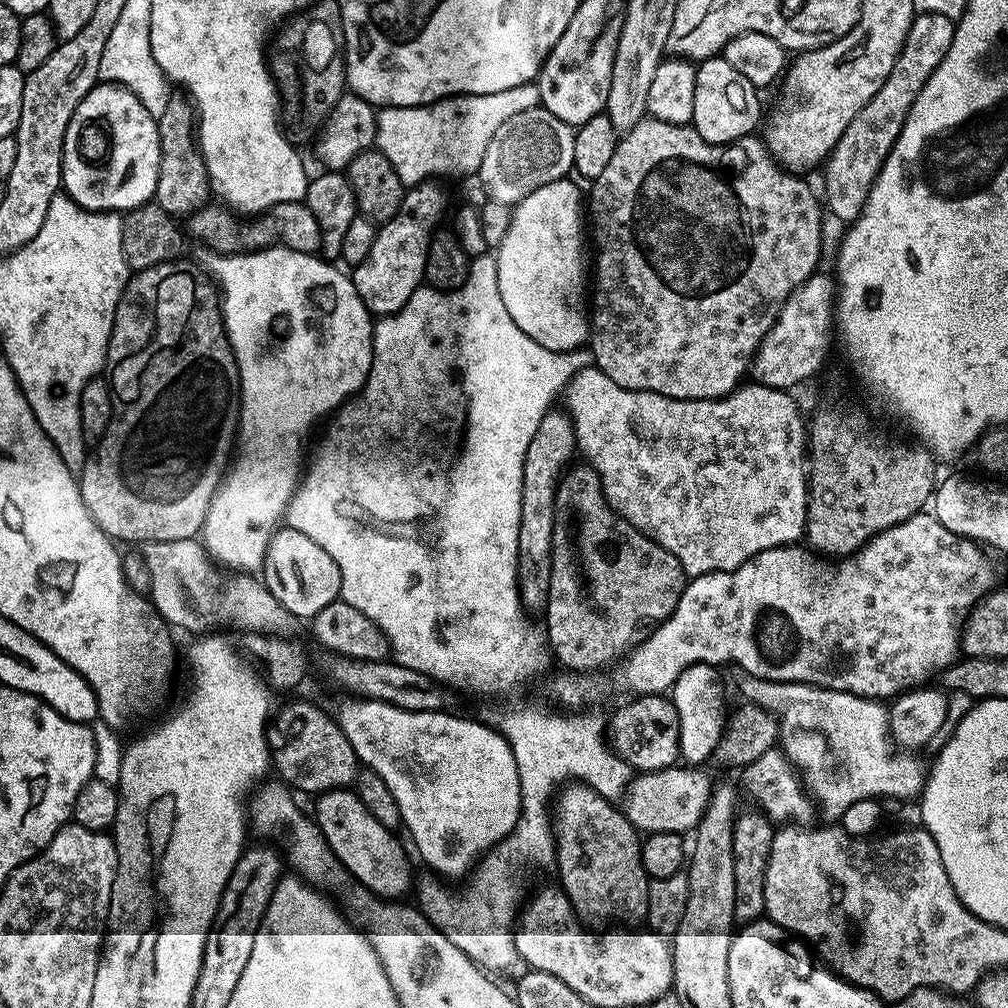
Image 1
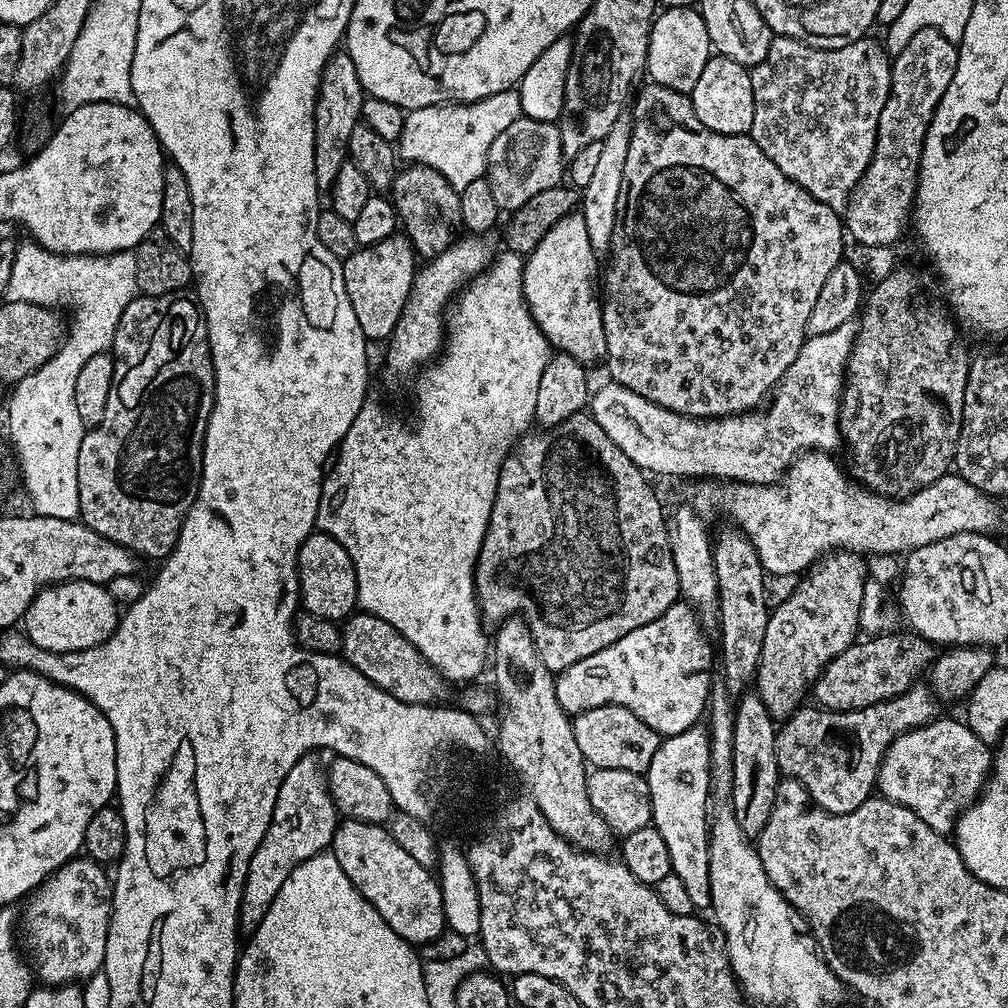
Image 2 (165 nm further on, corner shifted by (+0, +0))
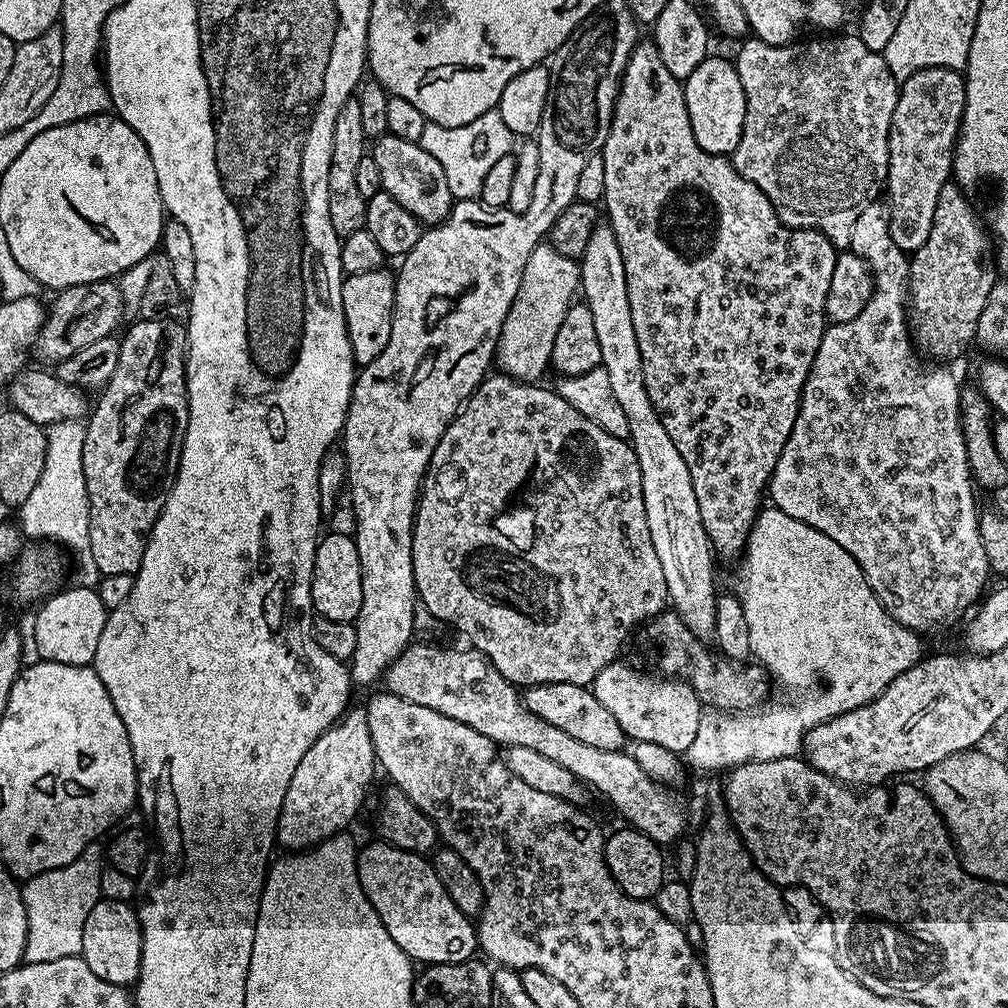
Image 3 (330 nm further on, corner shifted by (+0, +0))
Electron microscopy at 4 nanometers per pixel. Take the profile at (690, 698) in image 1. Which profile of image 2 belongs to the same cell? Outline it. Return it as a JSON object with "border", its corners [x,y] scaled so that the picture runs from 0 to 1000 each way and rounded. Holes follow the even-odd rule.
{"border":[[[693,718],[676,728],[660,731],[639,768],[645,784],[648,820],[660,832],[668,868],[677,872],[688,902],[694,905],[701,904],[706,898],[702,831],[703,760],[703,730],[701,723]]]}

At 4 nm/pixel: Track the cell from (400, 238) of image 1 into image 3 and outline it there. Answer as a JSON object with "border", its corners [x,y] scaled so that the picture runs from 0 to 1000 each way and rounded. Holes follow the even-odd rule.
{"border":[[[375,265],[370,270],[342,273],[341,276],[339,308],[347,335],[347,347],[357,363],[371,359],[371,355],[383,347],[383,339],[387,339],[387,323],[393,303],[393,280],[388,269],[381,269],[380,265]]]}

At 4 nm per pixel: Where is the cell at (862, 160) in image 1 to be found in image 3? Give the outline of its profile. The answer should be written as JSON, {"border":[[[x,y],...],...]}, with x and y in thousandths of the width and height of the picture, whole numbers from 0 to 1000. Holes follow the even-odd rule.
{"border":[[[920,67],[903,73],[892,84],[882,129],[882,167],[879,201],[883,236],[898,252],[910,250],[923,236],[931,192],[944,175],[944,153],[958,105],[956,76],[946,67]]]}

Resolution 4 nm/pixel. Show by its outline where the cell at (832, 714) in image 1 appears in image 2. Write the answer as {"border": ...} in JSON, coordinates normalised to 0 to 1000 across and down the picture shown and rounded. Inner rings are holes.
{"border":[[[930,712],[916,718],[914,722],[905,722],[896,726],[879,744],[877,755],[873,758],[873,773],[871,786],[878,794],[885,794],[888,798],[899,800],[923,823],[934,827],[940,827],[947,822],[953,806],[968,795],[969,790],[976,785],[976,778],[980,775],[980,767],[984,765],[985,743],[962,724],[955,713],[936,714]]]}

